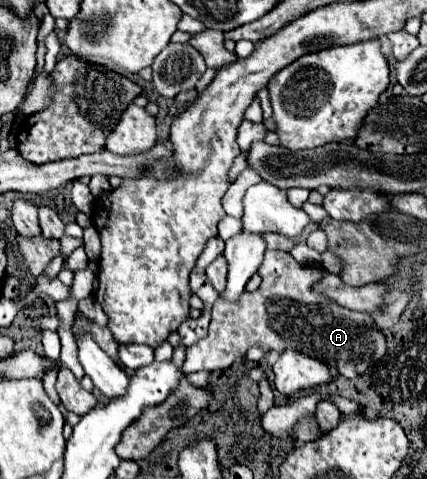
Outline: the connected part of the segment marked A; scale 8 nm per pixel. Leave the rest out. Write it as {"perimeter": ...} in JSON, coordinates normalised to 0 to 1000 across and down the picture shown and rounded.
{"perimeter":[[[623,524],[604,557],[604,574],[614,578],[604,608],[576,612],[557,633],[520,633],[520,624],[501,633],[487,699],[440,724],[440,745],[426,766],[431,779],[534,770],[548,754],[567,749],[590,720],[614,720],[618,733],[651,737],[670,724],[689,724],[782,766],[815,791],[838,787],[867,758],[881,758],[899,741],[904,708],[862,653],[759,637],[773,628],[731,603],[754,578],[754,566],[754,557],[717,562],[670,524]]]}

